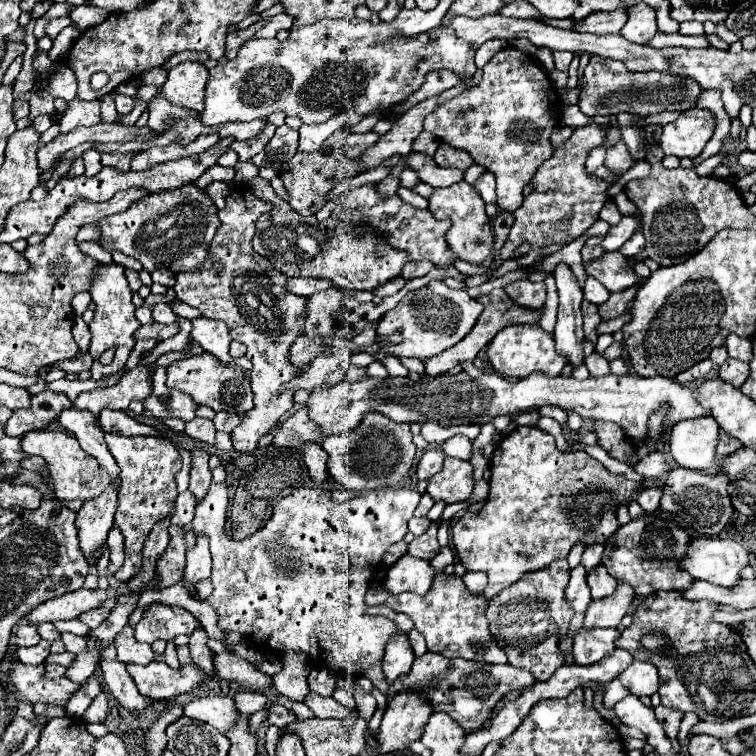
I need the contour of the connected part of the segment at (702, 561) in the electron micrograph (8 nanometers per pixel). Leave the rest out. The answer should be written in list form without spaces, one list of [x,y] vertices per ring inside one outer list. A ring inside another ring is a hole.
[[[698,538],[690,542],[678,566],[694,580],[730,588],[740,580],[740,570],[748,566],[748,550],[734,540]]]

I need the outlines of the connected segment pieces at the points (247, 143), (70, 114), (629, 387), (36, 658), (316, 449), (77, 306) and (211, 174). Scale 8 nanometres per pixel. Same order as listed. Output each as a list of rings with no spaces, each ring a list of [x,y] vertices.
[[[264,120],[264,130],[256,136],[256,138],[250,138],[250,140],[244,140],[244,142],[232,142],[230,148],[236,150],[238,154],[238,160],[250,160],[252,156],[256,156],[258,152],[264,150],[264,146],[268,144],[268,140],[274,136],[274,124],[270,124],[268,120]]]
[[[74,98],[72,102],[68,102],[66,112],[60,116],[60,132],[66,134],[70,130],[74,130],[76,126],[94,126],[96,122],[100,122],[100,100],[80,100]]]
[[[460,372],[456,376],[440,374],[430,380],[412,382],[410,378],[364,378],[358,384],[338,382],[330,390],[318,390],[318,394],[312,394],[306,402],[308,416],[312,422],[318,424],[322,436],[330,434],[344,434],[348,430],[354,430],[358,422],[362,420],[362,414],[370,410],[378,410],[380,414],[386,414],[388,418],[396,422],[438,422],[444,426],[450,424],[484,424],[500,414],[516,414],[526,412],[530,408],[542,408],[542,406],[558,406],[566,412],[576,412],[582,418],[590,420],[604,420],[614,422],[622,426],[624,434],[630,438],[646,440],[646,428],[650,414],[662,406],[670,404],[666,414],[666,430],[674,426],[680,418],[698,418],[706,416],[706,410],[698,406],[694,400],[694,392],[678,382],[672,382],[662,376],[654,378],[642,378],[634,372],[628,376],[600,376],[600,378],[588,378],[588,380],[576,380],[576,378],[542,378],[542,374],[530,374],[530,378],[524,380],[508,380],[500,374],[482,374],[480,378],[470,378],[466,372]]]
[[[40,640],[40,642],[38,642],[36,646],[32,646],[32,648],[18,648],[18,650],[16,650],[18,660],[24,662],[24,664],[32,664],[32,666],[44,664],[48,652],[50,652],[50,644],[48,644],[46,640]]]
[[[308,442],[304,448],[302,448],[302,454],[304,454],[304,462],[308,466],[308,472],[314,480],[316,486],[322,486],[324,482],[328,482],[328,468],[326,468],[326,458],[328,454],[316,444],[316,442]]]
[[[82,292],[82,294],[76,294],[76,296],[74,296],[72,306],[74,306],[74,312],[76,312],[78,316],[84,314],[84,310],[88,308],[88,304],[90,304],[90,294],[88,294],[88,292]]]
[[[216,164],[216,166],[212,166],[210,170],[206,170],[206,174],[204,174],[202,180],[198,180],[198,182],[194,182],[194,184],[196,184],[198,190],[206,190],[206,186],[212,184],[212,182],[216,182],[216,180],[230,184],[230,182],[234,180],[234,168],[222,168],[222,166]]]

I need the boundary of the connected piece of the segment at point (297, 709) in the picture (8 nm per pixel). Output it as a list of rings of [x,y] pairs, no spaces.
[[[280,696],[278,698],[286,708],[290,708],[296,716],[298,716],[298,720],[306,720],[306,718],[312,718],[314,714],[310,714],[310,708],[306,708],[302,702],[298,704],[298,702],[292,702],[292,700],[288,700],[288,698],[284,698],[284,696]]]

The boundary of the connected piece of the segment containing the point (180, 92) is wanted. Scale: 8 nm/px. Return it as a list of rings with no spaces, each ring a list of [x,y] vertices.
[[[180,62],[170,70],[162,92],[170,102],[190,106],[192,110],[204,110],[204,86],[208,82],[208,68],[200,62]]]

